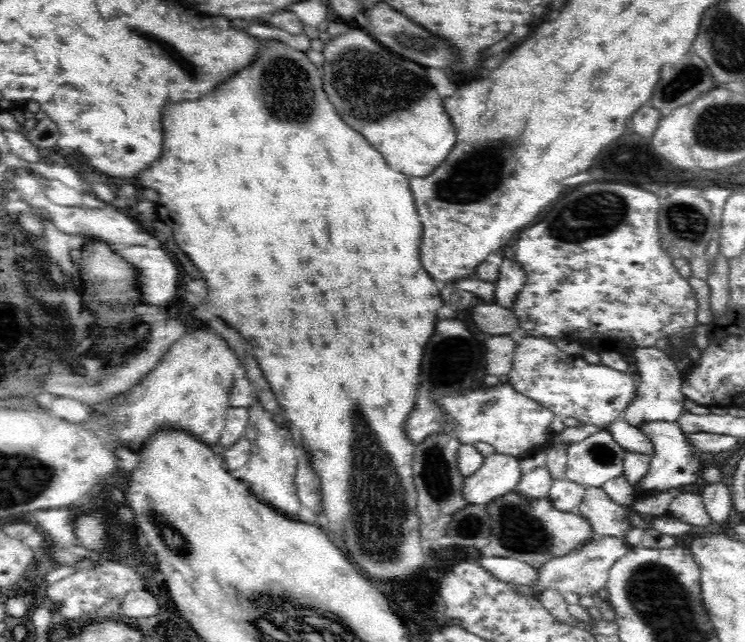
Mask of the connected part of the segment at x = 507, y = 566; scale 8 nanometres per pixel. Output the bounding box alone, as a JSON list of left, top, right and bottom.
[481,556,538,584]

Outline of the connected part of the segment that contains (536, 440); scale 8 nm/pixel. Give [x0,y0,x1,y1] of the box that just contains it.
[435,379,557,457]

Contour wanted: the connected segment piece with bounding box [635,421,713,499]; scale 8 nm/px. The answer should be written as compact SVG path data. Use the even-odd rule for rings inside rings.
M650 421L650 422L644 423L643 425L640 425L639 429L640 429L640 432L643 432L645 436L652 441L653 447L654 449L656 449L656 452L654 452L654 457L651 460L650 468L648 469L648 472L640 479L640 482L635 486L636 497L638 499L652 498L653 496L656 496L656 494L660 494L660 492L666 492L666 490L670 490L670 488L680 487L685 484L694 484L696 480L698 480L698 478L701 477L701 470L704 469L704 466L708 466L709 463L713 463L711 462L710 457L707 454L704 454L702 452L697 452L689 445L685 437L686 433L682 432L682 429L680 428L680 425L677 423L677 421L672 421L672 422Z

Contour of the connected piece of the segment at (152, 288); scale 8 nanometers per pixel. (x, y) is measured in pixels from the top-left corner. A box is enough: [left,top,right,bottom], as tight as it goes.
[117,246,178,304]

